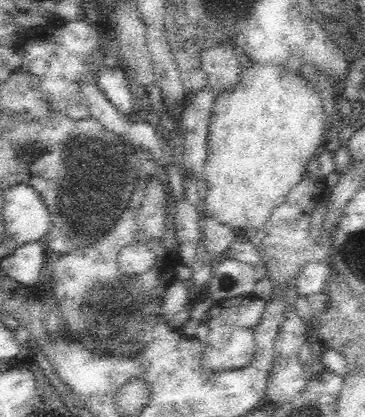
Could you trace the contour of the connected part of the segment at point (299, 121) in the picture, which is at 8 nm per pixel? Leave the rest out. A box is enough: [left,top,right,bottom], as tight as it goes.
[202,63,334,233]

